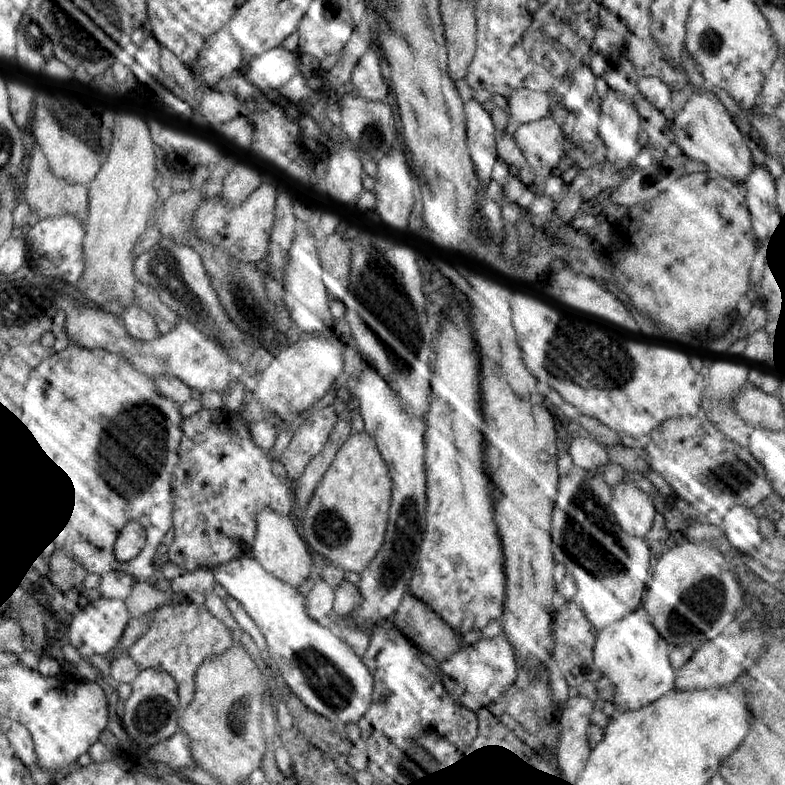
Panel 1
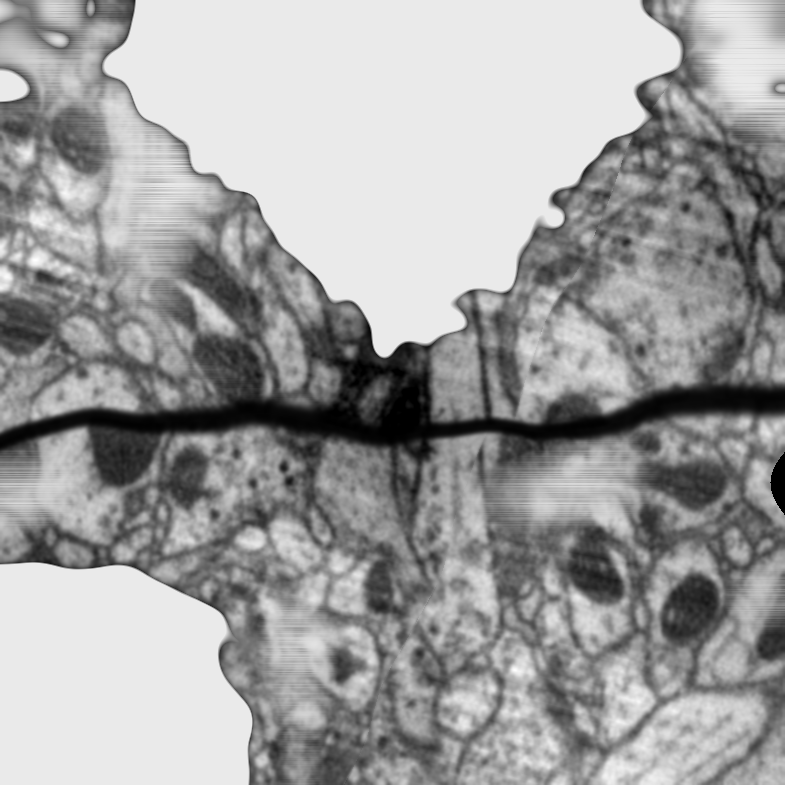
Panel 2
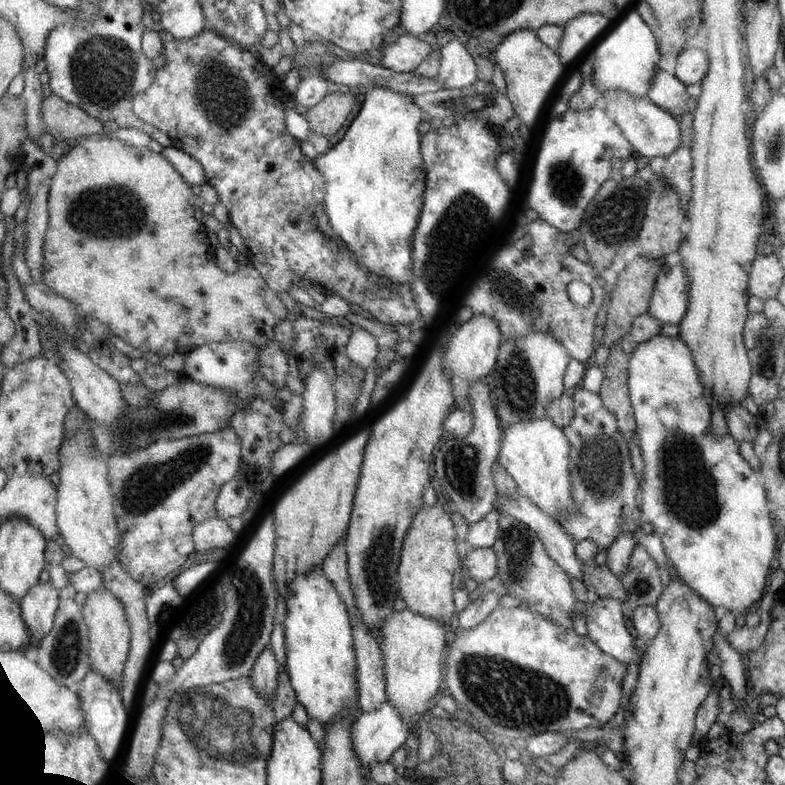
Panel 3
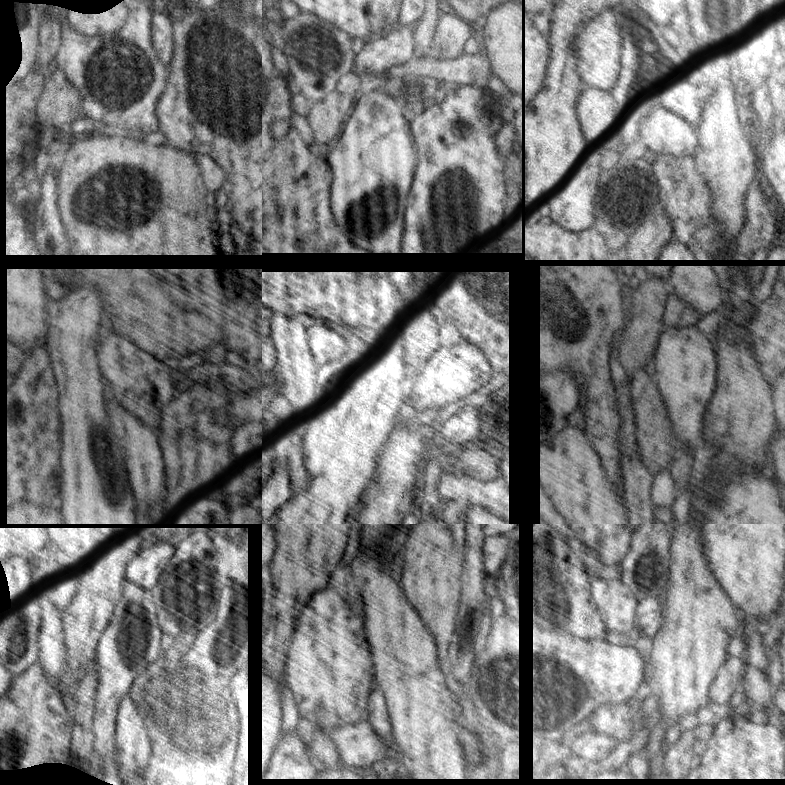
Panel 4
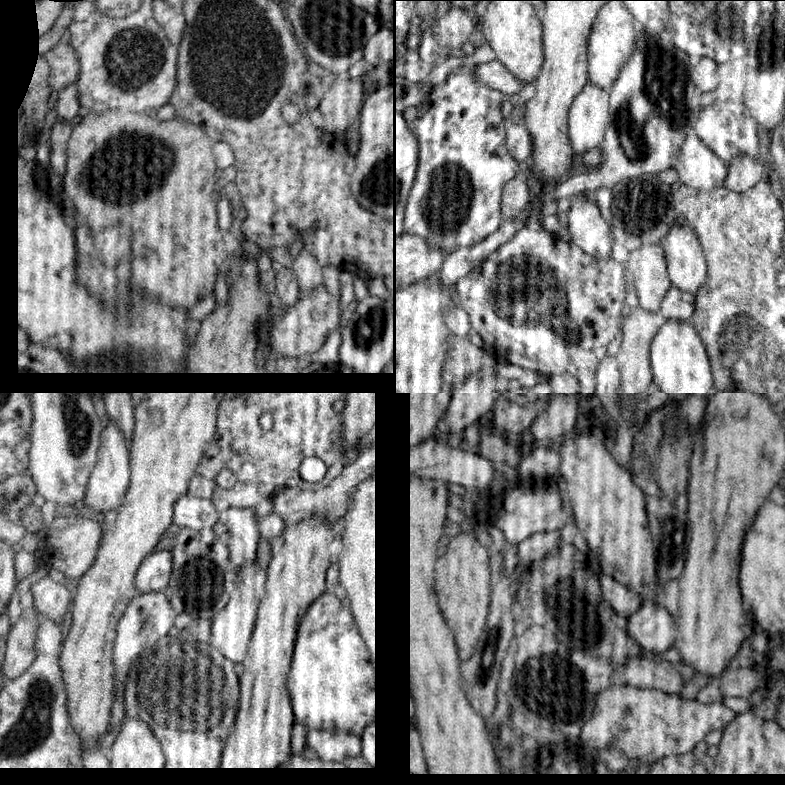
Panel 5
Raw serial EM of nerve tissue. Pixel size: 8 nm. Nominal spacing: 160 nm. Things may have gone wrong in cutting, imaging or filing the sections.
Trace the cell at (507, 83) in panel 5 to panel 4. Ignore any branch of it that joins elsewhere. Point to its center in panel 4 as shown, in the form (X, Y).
(470, 70)

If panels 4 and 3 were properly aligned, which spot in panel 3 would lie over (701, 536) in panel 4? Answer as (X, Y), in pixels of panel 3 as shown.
(693, 546)

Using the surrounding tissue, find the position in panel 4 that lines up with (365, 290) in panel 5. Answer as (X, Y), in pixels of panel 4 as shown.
(348, 340)

